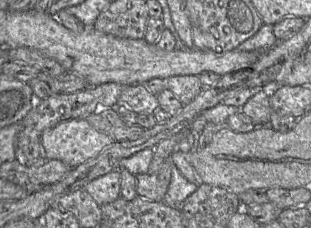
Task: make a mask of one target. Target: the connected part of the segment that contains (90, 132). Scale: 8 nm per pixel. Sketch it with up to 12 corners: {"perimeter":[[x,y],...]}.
{"perimeter":[[83,118],[40,136],[42,156],[71,168],[113,143]]}

